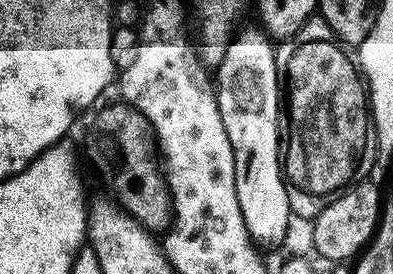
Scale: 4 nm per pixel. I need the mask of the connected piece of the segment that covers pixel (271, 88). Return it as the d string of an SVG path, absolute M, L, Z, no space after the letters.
M257 28L243 29L224 45L219 56L221 65L217 72L215 68L215 91L219 114L235 158L239 210L243 210L243 222L250 237L264 246L277 244L288 234L291 209L283 179L283 152L280 147L277 149L279 61L274 45L269 45L266 33Z

